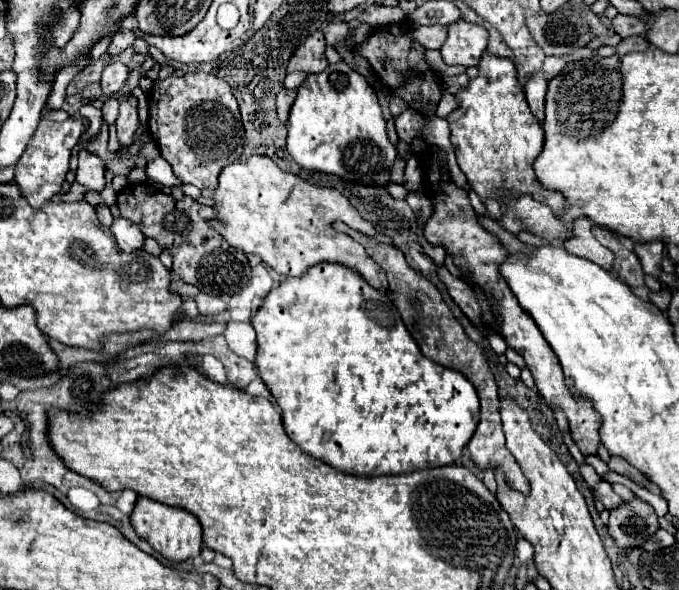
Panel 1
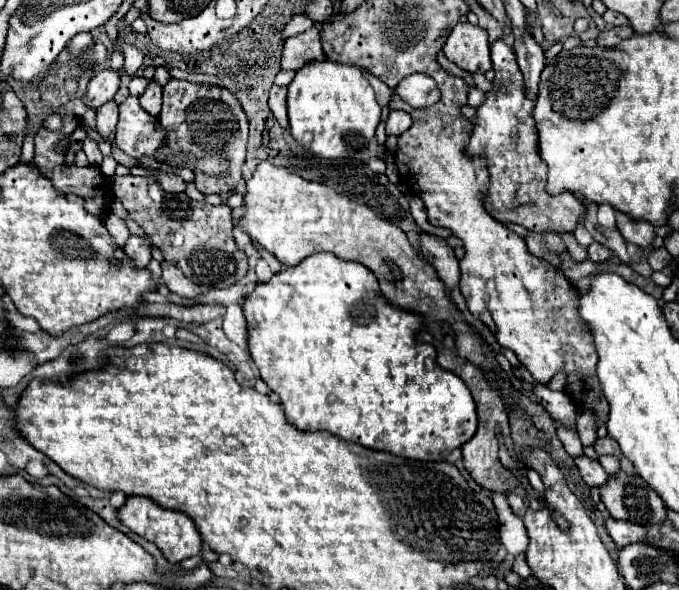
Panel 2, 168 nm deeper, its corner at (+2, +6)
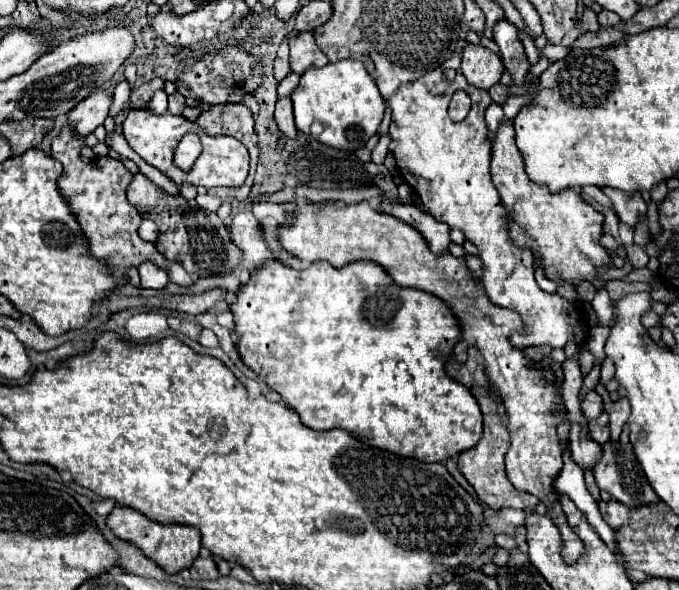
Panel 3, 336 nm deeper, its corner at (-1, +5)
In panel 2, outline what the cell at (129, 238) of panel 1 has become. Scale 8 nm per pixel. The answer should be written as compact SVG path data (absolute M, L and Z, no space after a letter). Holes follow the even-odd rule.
M131 234L129 238L127 238L127 242L125 242L125 248L123 248L125 252L127 252L127 256L129 258L133 258L135 260L135 264L137 266L147 266L149 264L149 260L151 260L151 244L147 242L147 238L145 236L137 236L137 234Z

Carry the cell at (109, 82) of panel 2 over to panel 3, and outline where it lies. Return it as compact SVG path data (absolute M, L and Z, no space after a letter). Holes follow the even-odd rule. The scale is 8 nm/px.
M98 89L94 91L94 95L78 103L78 107L68 113L66 121L76 131L76 135L84 139L86 135L94 133L98 125L104 125L110 105L112 105L112 95L108 95L104 89Z

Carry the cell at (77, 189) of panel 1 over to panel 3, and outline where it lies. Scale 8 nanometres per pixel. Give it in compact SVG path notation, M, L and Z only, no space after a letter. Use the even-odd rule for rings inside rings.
M66 125L62 133L54 139L52 143L52 157L64 165L62 175L58 177L56 185L62 197L70 203L70 209L76 217L76 221L82 227L82 233L88 239L90 255L96 257L98 261L104 261L114 277L126 275L128 267L138 267L138 263L152 261L160 269L164 269L170 277L172 283L188 287L192 285L192 277L174 261L166 259L164 255L158 253L158 249L138 237L138 227L142 221L142 215L130 201L126 199L126 189L130 185L130 171L122 165L122 161L110 159L110 157L100 157L90 163L84 163L80 159L80 137L74 135L74 131Z

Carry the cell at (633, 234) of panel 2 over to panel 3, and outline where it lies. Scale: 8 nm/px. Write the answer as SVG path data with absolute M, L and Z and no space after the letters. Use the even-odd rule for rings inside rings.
M604 187L602 191L610 197L620 221L628 223L630 227L634 227L638 223L638 219L642 215L646 215L646 203L640 197L640 193L624 193L624 191L614 191L610 187Z

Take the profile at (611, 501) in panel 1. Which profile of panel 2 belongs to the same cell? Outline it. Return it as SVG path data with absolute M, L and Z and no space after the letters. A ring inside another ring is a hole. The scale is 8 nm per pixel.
M581 456L581 458L575 458L575 464L579 468L579 474L581 478L585 480L587 486L591 488L601 488L605 482L607 482L607 472L603 470L603 466L587 456Z

